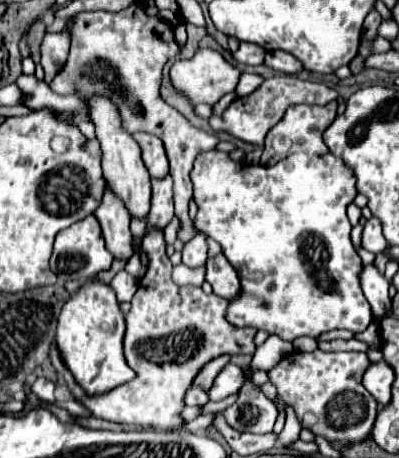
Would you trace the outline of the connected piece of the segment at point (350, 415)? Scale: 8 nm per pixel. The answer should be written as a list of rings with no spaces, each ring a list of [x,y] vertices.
[[[292,352],[276,368],[272,368],[270,382],[278,388],[278,396],[294,406],[302,428],[330,442],[364,442],[374,426],[378,402],[362,386],[362,374],[370,366],[364,352]]]

